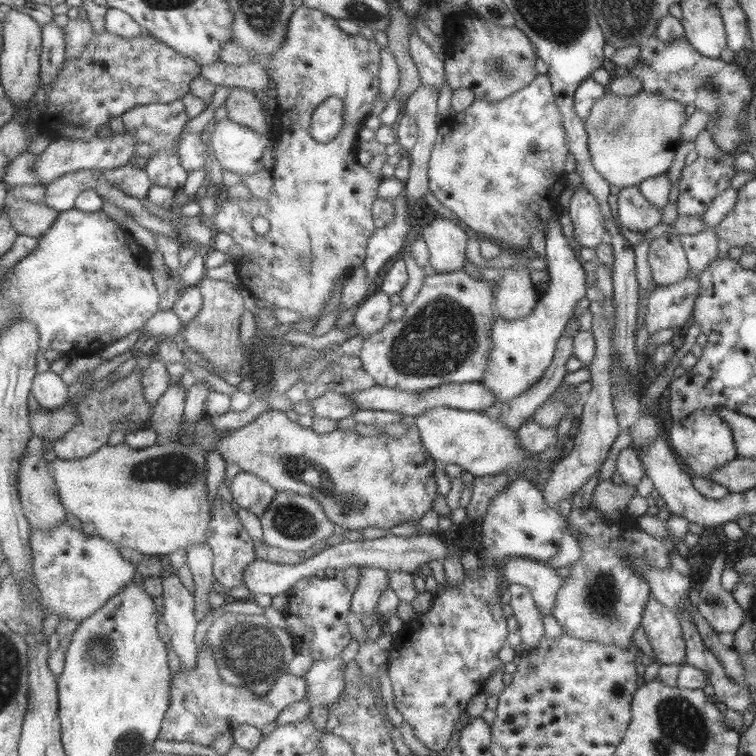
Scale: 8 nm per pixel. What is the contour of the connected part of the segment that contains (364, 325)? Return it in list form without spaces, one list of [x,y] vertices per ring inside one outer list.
[[[380,291],[367,297],[366,301],[359,306],[352,321],[360,329],[359,334],[363,340],[390,324],[393,304],[391,304],[389,296],[389,294]]]

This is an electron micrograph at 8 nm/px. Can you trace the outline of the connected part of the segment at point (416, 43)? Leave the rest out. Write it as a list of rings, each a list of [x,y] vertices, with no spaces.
[[[412,24],[411,52],[420,70],[422,84],[432,86],[438,93],[444,80],[444,62],[437,59],[431,48],[421,40]]]

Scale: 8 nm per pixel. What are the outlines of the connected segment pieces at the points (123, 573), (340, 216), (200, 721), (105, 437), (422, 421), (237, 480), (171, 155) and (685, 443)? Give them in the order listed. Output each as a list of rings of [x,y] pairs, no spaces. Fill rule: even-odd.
[[[69,522],[53,527],[49,530],[33,529],[31,536],[32,545],[32,573],[34,580],[34,594],[40,596],[40,608],[42,616],[47,618],[51,614],[59,616],[59,620],[75,620],[82,623],[102,609],[110,598],[119,594],[135,578],[138,571],[137,565],[125,560],[119,552],[119,548],[106,538],[97,534],[85,534],[81,528],[73,528]]]
[[[303,3],[303,5],[297,8],[292,14],[286,41],[284,41],[272,56],[268,74],[270,75],[271,82],[276,82],[274,88],[277,93],[275,96],[277,96],[279,101],[277,111],[279,117],[276,123],[277,134],[275,135],[278,146],[275,163],[271,170],[274,186],[272,187],[271,193],[264,201],[256,200],[251,195],[240,197],[231,197],[226,195],[221,201],[217,215],[213,217],[204,217],[204,220],[211,224],[215,230],[229,234],[229,236],[234,240],[234,243],[242,248],[243,255],[240,257],[241,261],[237,264],[237,270],[241,282],[245,285],[245,288],[252,296],[257,299],[265,300],[269,309],[279,308],[290,311],[293,310],[293,312],[301,313],[304,316],[304,320],[317,318],[317,316],[322,313],[323,309],[329,306],[331,298],[333,298],[333,290],[335,290],[335,283],[338,281],[338,278],[346,277],[348,274],[351,274],[357,266],[364,266],[365,264],[368,255],[369,242],[371,241],[371,237],[375,235],[375,231],[377,231],[375,218],[373,218],[373,204],[375,204],[379,198],[379,187],[381,187],[381,182],[385,178],[383,175],[381,178],[375,176],[367,166],[363,166],[363,164],[357,162],[357,145],[360,142],[359,132],[363,130],[365,120],[372,116],[372,112],[374,112],[374,102],[382,89],[382,78],[380,77],[380,70],[382,67],[382,49],[382,46],[375,40],[375,38],[369,40],[369,38],[365,38],[365,36],[360,34],[346,34],[341,30],[341,28],[339,28],[337,18],[325,14],[322,10],[309,8]],[[336,98],[342,98],[345,105],[346,124],[344,129],[338,134],[338,137],[334,141],[326,144],[317,142],[310,131],[312,129],[312,118],[314,112],[318,109],[319,105],[333,102]],[[257,216],[264,217],[269,221],[270,229],[266,235],[259,235],[255,230],[253,230],[253,220],[255,220]]]
[[[205,644],[199,650],[199,664],[191,672],[180,670],[172,680],[171,709],[166,713],[162,724],[162,740],[173,740],[175,742],[199,743],[211,747],[221,734],[234,734],[244,724],[254,726],[261,730],[269,726],[271,722],[277,721],[288,707],[297,702],[302,702],[307,696],[307,679],[287,671],[277,684],[271,688],[267,695],[255,694],[245,686],[233,686],[223,680],[219,672],[217,658],[213,656],[211,646]]]
[[[133,368],[126,377],[117,379],[111,386],[100,391],[92,391],[83,400],[75,402],[80,412],[80,422],[65,437],[55,442],[54,450],[57,457],[65,460],[87,458],[107,445],[111,432],[115,430],[129,432],[143,428],[144,422],[153,415],[154,408],[154,405],[146,399],[142,385],[143,377],[144,372],[141,369]]]
[[[438,406],[416,417],[423,445],[430,457],[445,464],[457,464],[474,477],[494,475],[516,464],[528,462],[531,454],[517,446],[515,431],[491,420],[480,411],[465,411]]]
[[[245,471],[235,475],[230,490],[237,504],[241,500],[241,508],[247,508],[257,518],[261,518],[267,512],[278,493],[274,486]]]
[[[182,99],[170,103],[141,105],[123,114],[122,120],[125,124],[125,130],[133,133],[139,142],[146,142],[155,147],[155,155],[149,158],[145,169],[154,185],[173,188],[176,191],[185,186],[185,182],[189,178],[189,171],[183,167],[177,144],[178,138],[184,134],[186,124],[190,119]]]
[[[712,407],[694,410],[679,420],[673,419],[665,432],[668,433],[669,444],[673,452],[685,461],[694,476],[707,479],[713,470],[725,466],[738,456],[731,427]]]

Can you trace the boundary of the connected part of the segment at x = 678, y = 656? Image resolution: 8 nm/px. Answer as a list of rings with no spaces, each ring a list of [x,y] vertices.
[[[649,597],[643,605],[641,628],[655,657],[662,665],[679,665],[685,660],[685,641],[679,619],[665,605]]]

